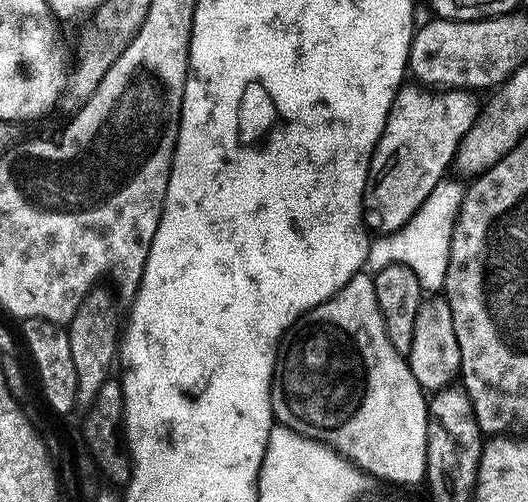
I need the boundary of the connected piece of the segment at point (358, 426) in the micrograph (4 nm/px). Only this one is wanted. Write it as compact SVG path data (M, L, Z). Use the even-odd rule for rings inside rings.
M363 270L355 274L345 286L338 291L335 296L322 300L320 306L311 308L304 313L303 316L297 317L283 331L282 341L277 345L278 356L274 358L274 376L278 380L278 388L280 388L280 396L284 406L288 408L290 416L294 416L298 422L302 422L306 428L312 430L322 430L322 432L336 432L336 434L326 434L326 438L320 438L319 444L327 445L339 452L344 448L344 457L351 464L357 466L363 473L371 472L374 476L379 476L382 480L391 480L394 484L422 484L426 474L426 444L428 435L426 435L426 420L428 424L428 396L416 382L416 378L412 374L407 357L401 356L396 350L396 346L392 346L392 342L388 342L388 334L384 330L384 318L380 314L380 306L376 302L376 286L374 278L370 272Z

